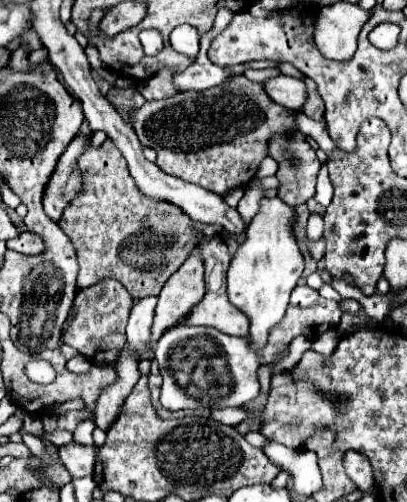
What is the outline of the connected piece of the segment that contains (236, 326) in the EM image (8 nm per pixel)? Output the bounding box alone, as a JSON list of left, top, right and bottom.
[188,234,250,338]

